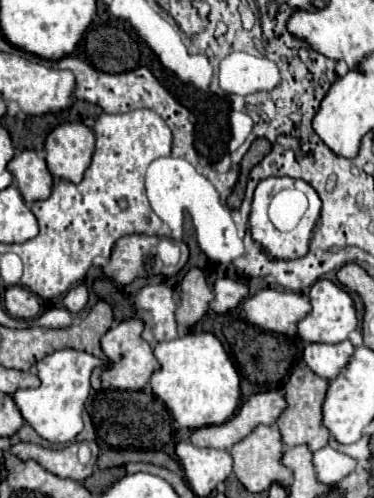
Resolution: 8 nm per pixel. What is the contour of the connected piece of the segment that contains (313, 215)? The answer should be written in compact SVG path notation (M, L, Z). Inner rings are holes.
M287 176L265 178L255 188L249 214L249 230L253 240L273 260L295 260L307 254L311 232L319 220L319 212L321 212L321 198L313 190L313 186L307 184L305 180L295 180ZM308 200L309 208L307 208Z

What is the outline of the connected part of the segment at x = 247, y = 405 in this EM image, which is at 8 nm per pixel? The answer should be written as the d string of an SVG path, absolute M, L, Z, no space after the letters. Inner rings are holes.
M279 392L251 394L227 422L193 430L191 444L231 450L231 446L243 440L255 426L273 424L283 410L285 410L285 398Z

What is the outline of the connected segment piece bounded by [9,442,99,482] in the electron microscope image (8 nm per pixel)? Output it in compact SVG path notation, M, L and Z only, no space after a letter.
M17 442L9 448L11 454L15 454L21 460L35 460L39 466L43 466L47 472L59 476L59 478L69 478L69 480L77 480L83 482L85 478L91 476L95 462L97 462L97 454L99 448L95 442L89 442L91 448L91 458L87 460L87 464L79 462L79 442L73 442L61 450L51 450L51 448L43 448L37 444L27 444L27 442Z

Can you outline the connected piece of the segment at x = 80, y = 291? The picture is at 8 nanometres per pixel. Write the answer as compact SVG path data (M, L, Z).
M75 286L75 288L71 288L69 292L67 292L67 296L63 298L63 304L65 304L65 308L69 310L69 312L79 312L85 304L87 304L87 298L89 298L89 294L87 294L87 288L85 286Z

